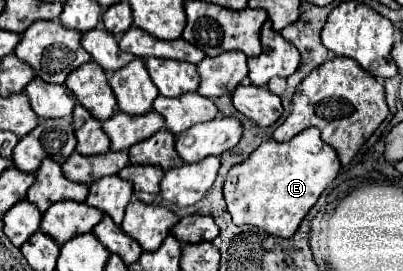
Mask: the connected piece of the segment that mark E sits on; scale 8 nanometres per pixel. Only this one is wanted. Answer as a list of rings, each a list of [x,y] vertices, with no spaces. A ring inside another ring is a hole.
[[[307,128],[289,142],[267,140],[227,174],[223,186],[227,210],[237,226],[249,224],[269,232],[271,236],[291,238],[339,170],[341,164],[337,152],[321,140],[317,128]]]

